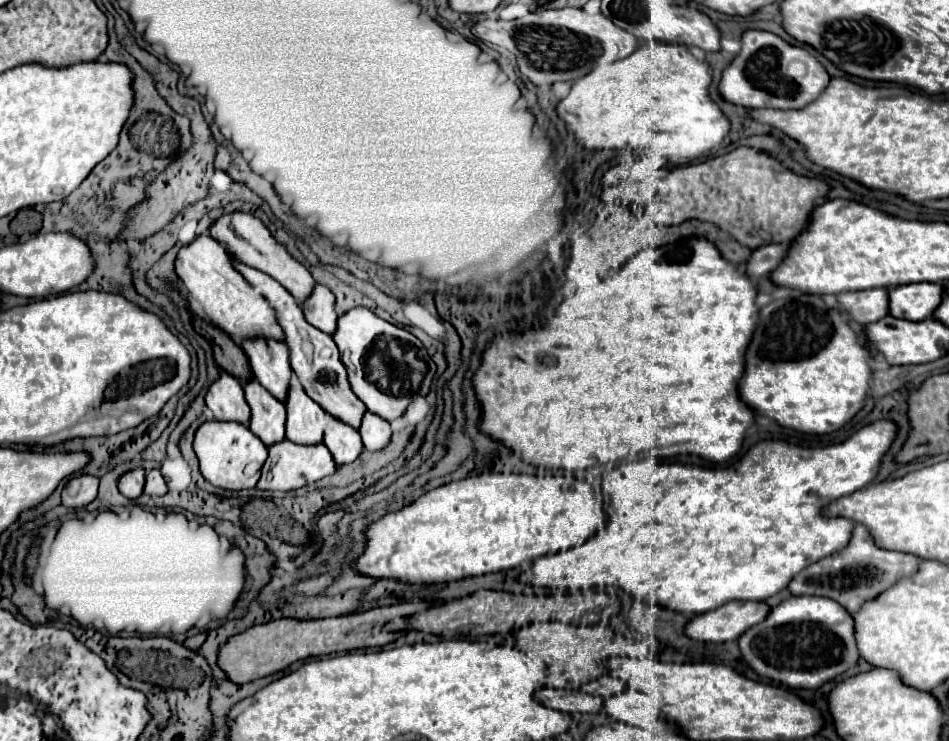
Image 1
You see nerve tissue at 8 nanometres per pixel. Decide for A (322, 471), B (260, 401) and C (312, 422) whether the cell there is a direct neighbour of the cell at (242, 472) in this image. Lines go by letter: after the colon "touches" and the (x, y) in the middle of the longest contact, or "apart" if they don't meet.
A: touches (263, 466)
B: touches (258, 437)
C: apart

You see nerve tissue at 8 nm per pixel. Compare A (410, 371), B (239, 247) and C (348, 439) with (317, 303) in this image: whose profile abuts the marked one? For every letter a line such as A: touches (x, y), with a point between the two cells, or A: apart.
A: touches (337, 325)
B: touches (308, 296)
C: apart

